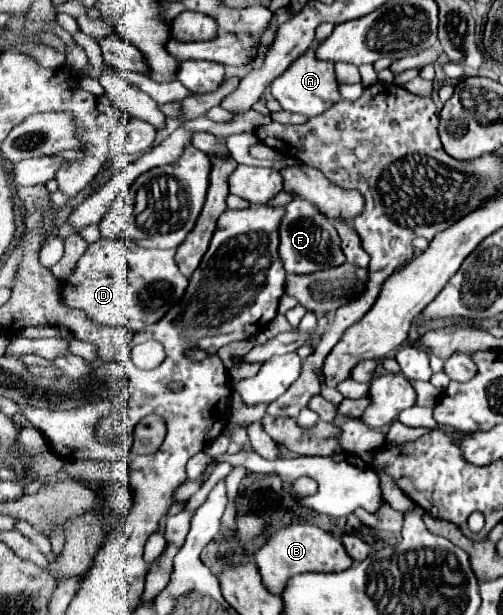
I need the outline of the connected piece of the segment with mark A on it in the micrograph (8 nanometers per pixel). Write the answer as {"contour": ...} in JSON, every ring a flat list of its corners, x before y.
{"contour":[[316,42,314,46,310,46,300,58,296,58,282,76,278,76,272,84,270,84,270,92,272,96,280,102,280,106,288,112,296,112,296,114,304,114,308,118,322,114,328,106,332,106,336,100,340,100,338,94,338,82,334,76,334,62,330,60,318,60,316,58,316,48,320,42]]}

